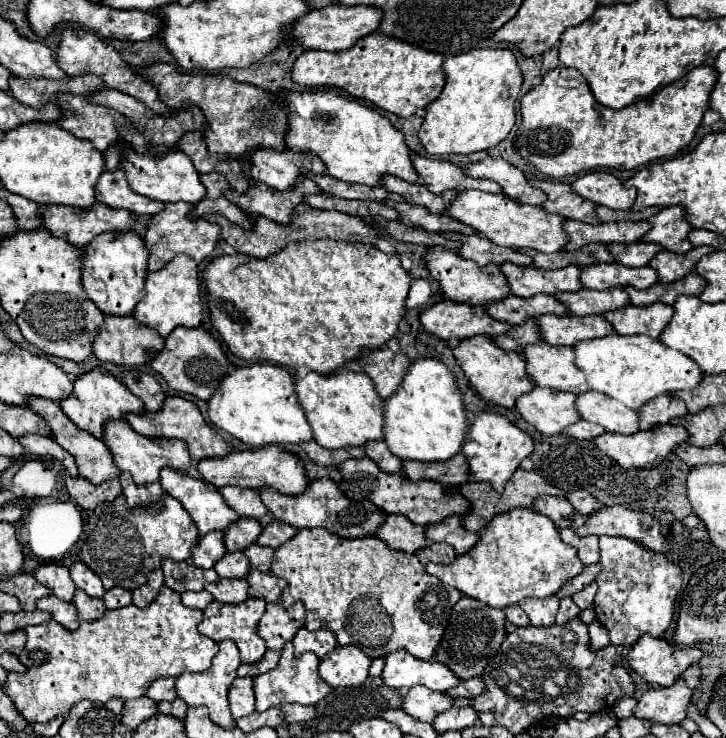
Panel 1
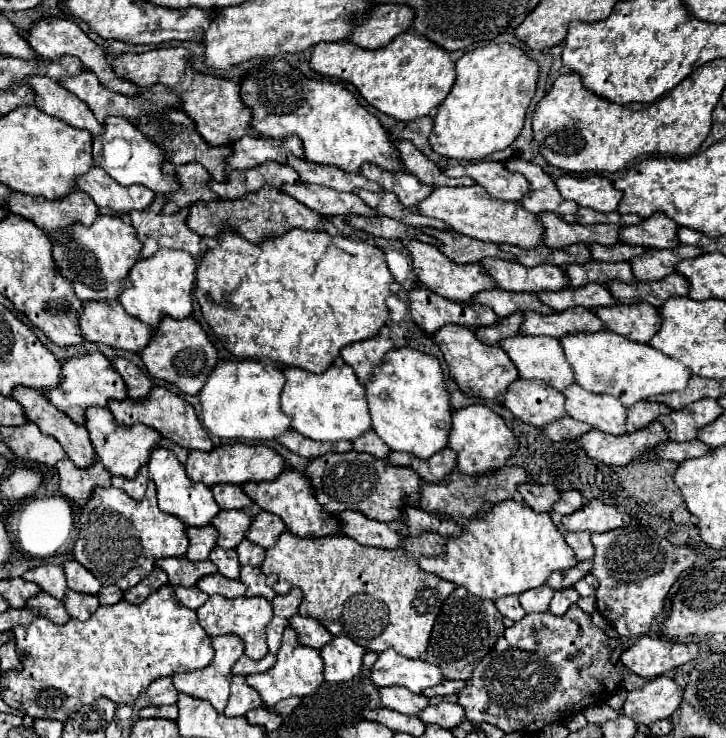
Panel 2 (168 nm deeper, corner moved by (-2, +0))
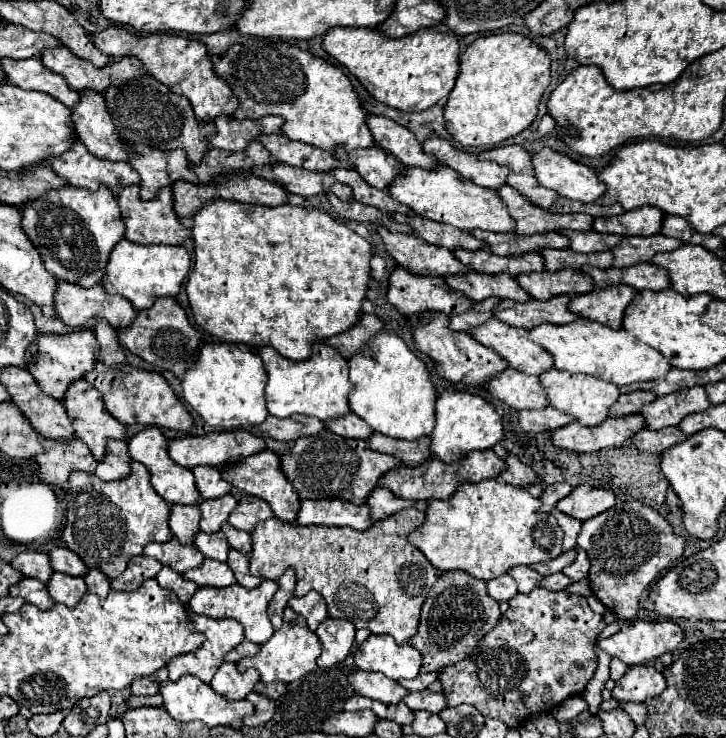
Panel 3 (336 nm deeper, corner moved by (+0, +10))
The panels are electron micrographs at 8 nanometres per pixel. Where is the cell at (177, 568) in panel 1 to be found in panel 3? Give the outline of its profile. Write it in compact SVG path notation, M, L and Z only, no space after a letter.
M176 537L168 543L150 543L146 545L144 555L158 559L162 565L168 565L176 573L186 573L188 569L194 569L202 565L204 555L194 547L184 547Z

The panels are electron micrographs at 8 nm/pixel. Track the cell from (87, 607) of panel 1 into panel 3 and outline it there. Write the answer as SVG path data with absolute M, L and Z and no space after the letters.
M56 571L50 577L48 591L56 603L64 603L66 607L76 607L86 593L86 583L82 577L70 577Z

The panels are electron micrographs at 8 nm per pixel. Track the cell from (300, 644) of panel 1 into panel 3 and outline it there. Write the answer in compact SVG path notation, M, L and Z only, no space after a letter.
M314 591L306 593L304 597L292 597L288 601L288 607L300 615L306 617L308 621L308 629L310 631L316 631L316 627L328 617L328 611L326 611L326 603L322 601L322 597Z

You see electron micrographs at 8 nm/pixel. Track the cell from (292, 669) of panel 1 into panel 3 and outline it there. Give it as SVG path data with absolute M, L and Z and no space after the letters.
M290 607L284 611L284 623L278 631L274 631L274 635L262 645L262 649L246 659L246 661L240 661L238 663L238 671L244 673L246 669L256 669L260 671L260 679L264 683L274 683L274 681L282 681L282 683L292 683L292 681L298 681L302 679L306 673L314 671L318 665L316 665L316 659L320 655L320 639L314 631L308 629L306 625L306 619L298 613L294 613Z

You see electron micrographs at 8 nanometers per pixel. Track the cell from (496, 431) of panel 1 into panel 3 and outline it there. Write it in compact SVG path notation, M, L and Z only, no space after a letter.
M446 389L436 401L436 427L430 439L432 453L436 453L436 457L446 463L454 463L460 457L466 457L470 451L492 449L502 439L502 417L486 399L466 391Z

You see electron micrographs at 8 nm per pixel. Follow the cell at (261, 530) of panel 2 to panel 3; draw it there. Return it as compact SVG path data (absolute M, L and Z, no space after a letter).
M248 495L248 497L240 499L234 513L230 513L228 523L236 529L252 533L252 529L256 529L258 523L262 523L266 519L272 519L272 517L274 517L274 513L272 513L272 509L266 501L262 501L260 497Z

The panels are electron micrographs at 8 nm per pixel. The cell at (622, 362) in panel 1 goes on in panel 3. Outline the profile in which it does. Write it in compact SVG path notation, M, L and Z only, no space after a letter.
M584 317L568 325L552 325L552 323L538 325L534 327L534 331L530 331L530 339L534 339L538 345L544 345L552 353L556 369L594 375L614 383L616 387L624 387L636 381L664 379L668 371L672 369L670 361L662 357L660 351L638 341L628 331L624 329L616 331L616 329L600 325L598 321L584 319Z

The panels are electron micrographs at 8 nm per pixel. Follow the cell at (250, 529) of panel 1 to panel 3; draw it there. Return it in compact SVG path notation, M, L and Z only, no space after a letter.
M226 495L222 499L208 499L200 505L200 529L206 533L216 533L220 531L222 523L228 521L230 513L236 509L238 501L232 495Z

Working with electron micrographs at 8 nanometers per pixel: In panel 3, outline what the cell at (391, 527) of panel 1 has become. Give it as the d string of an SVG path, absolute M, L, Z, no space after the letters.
M302 501L298 525L326 525L326 527L352 527L366 531L374 525L368 505L352 505L350 501Z

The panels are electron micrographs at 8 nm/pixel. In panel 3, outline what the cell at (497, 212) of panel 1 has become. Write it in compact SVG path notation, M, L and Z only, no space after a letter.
M418 167L406 169L406 177L402 181L394 181L394 189L390 189L390 195L414 209L418 215L424 215L428 219L452 225L456 229L484 229L484 231L498 231L498 233L514 233L516 223L510 217L506 203L498 197L496 191L480 187L464 177L460 177L458 171L452 171L448 167L438 167L436 171L426 171Z

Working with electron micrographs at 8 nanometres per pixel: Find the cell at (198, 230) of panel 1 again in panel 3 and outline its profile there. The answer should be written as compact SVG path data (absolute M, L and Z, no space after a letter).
M140 187L134 189L120 189L118 193L118 203L120 211L126 223L126 239L138 245L154 245L154 243L170 243L170 245L182 245L184 243L184 225L174 213L174 197L172 189L162 189L156 199L144 201L140 199Z

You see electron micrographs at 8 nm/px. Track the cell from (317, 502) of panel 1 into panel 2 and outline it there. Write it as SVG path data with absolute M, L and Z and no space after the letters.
M284 469L274 481L264 481L264 483L244 483L242 491L260 505L260 509L278 515L286 529L298 537L326 537L326 535L336 535L340 531L338 521L332 519L330 513L322 511L320 503L316 501L310 481L306 479L304 473L294 471L294 469Z

